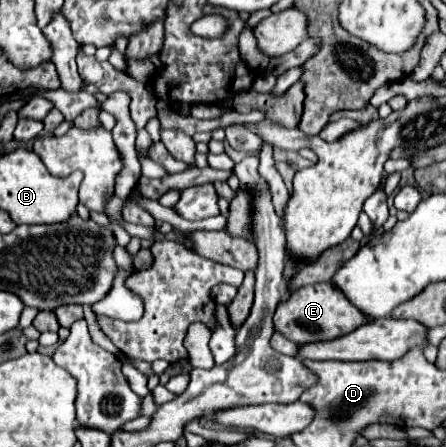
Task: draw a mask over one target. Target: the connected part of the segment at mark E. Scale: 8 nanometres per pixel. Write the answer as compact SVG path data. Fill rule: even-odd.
M315 283L293 291L293 295L287 301L279 303L273 319L275 319L275 329L299 345L331 341L355 331L359 325L365 325L367 321L373 321L365 313L359 313L359 309L355 309L355 305L347 301L341 289L335 289L335 285L331 283Z

